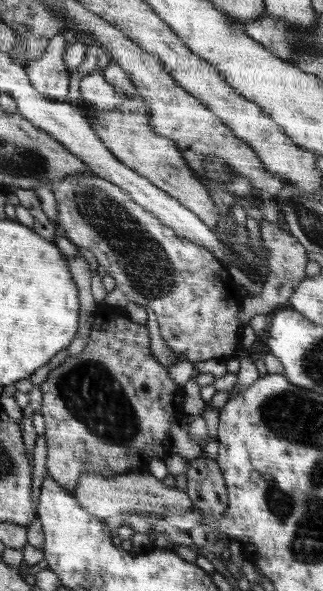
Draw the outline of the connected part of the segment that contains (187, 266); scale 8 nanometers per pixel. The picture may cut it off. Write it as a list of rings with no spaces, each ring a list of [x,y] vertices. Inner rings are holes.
[[[89,168],[85,170],[85,172],[69,174],[69,176],[57,180],[52,190],[57,202],[57,225],[59,231],[61,231],[61,233],[63,233],[76,247],[86,248],[92,252],[98,264],[106,271],[106,275],[109,274],[116,283],[116,288],[106,295],[104,300],[105,304],[124,308],[127,304],[130,304],[130,302],[134,302],[134,304],[140,304],[140,306],[144,308],[150,308],[150,310],[156,314],[160,336],[162,336],[164,342],[166,342],[166,346],[172,350],[178,359],[187,359],[192,363],[216,359],[234,365],[234,352],[236,351],[238,343],[241,342],[241,333],[244,327],[241,325],[237,313],[239,312],[239,308],[241,308],[243,296],[237,293],[238,287],[232,282],[228,268],[216,259],[210,250],[198,244],[194,244],[194,242],[182,239],[181,237],[178,238],[176,233],[168,226],[165,226],[157,216],[150,214],[150,212],[146,212],[144,207],[140,206],[125,190],[116,186],[112,181],[96,176]]]

